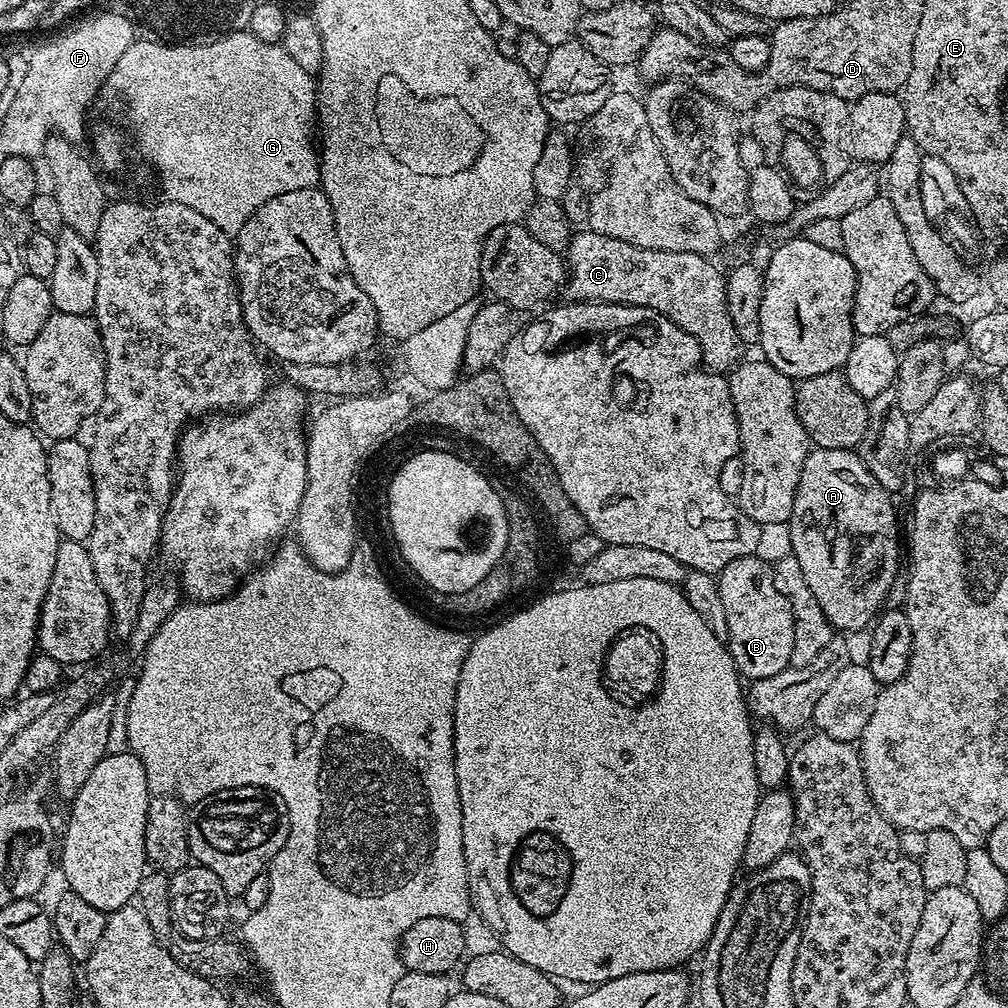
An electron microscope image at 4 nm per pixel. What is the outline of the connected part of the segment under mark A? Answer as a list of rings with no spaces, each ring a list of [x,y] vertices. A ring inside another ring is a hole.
[[[816,448],[809,451],[802,466],[794,510],[787,520],[792,543],[791,556],[798,558],[806,586],[818,600],[822,614],[833,629],[852,632],[864,623],[867,625],[877,615],[881,607],[879,604],[892,586],[892,579],[896,576],[896,562],[902,558],[902,546],[896,542],[896,508],[888,496],[891,496],[889,489],[883,488],[870,474],[870,470],[866,470],[859,455],[847,448]]]

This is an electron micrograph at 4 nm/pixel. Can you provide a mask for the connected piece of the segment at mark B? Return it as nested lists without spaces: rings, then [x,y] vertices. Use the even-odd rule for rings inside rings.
[[[755,555],[743,556],[718,573],[718,594],[722,598],[722,610],[726,610],[726,630],[728,631],[728,653],[741,677],[749,681],[770,678],[790,665],[790,650],[794,644],[794,618],[790,602],[778,594],[774,586],[772,564],[759,560]]]

